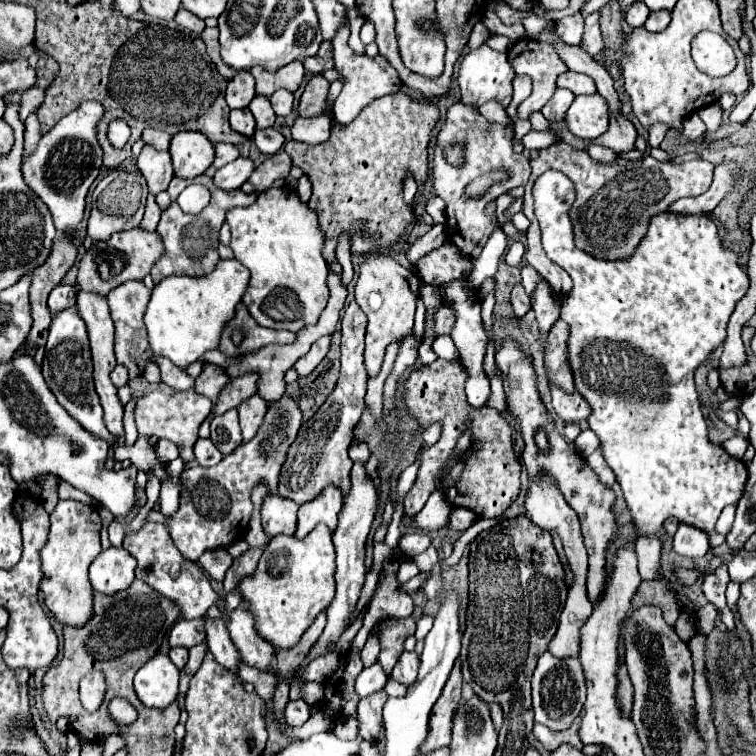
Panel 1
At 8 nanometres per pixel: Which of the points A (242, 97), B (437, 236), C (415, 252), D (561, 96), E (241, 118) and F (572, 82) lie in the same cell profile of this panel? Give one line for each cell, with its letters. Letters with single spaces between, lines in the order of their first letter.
A
B C
D
E
F

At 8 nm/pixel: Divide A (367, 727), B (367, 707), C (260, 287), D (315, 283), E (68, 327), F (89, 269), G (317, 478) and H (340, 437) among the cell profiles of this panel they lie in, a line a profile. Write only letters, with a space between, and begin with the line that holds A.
A B
C D
E
F
G H

